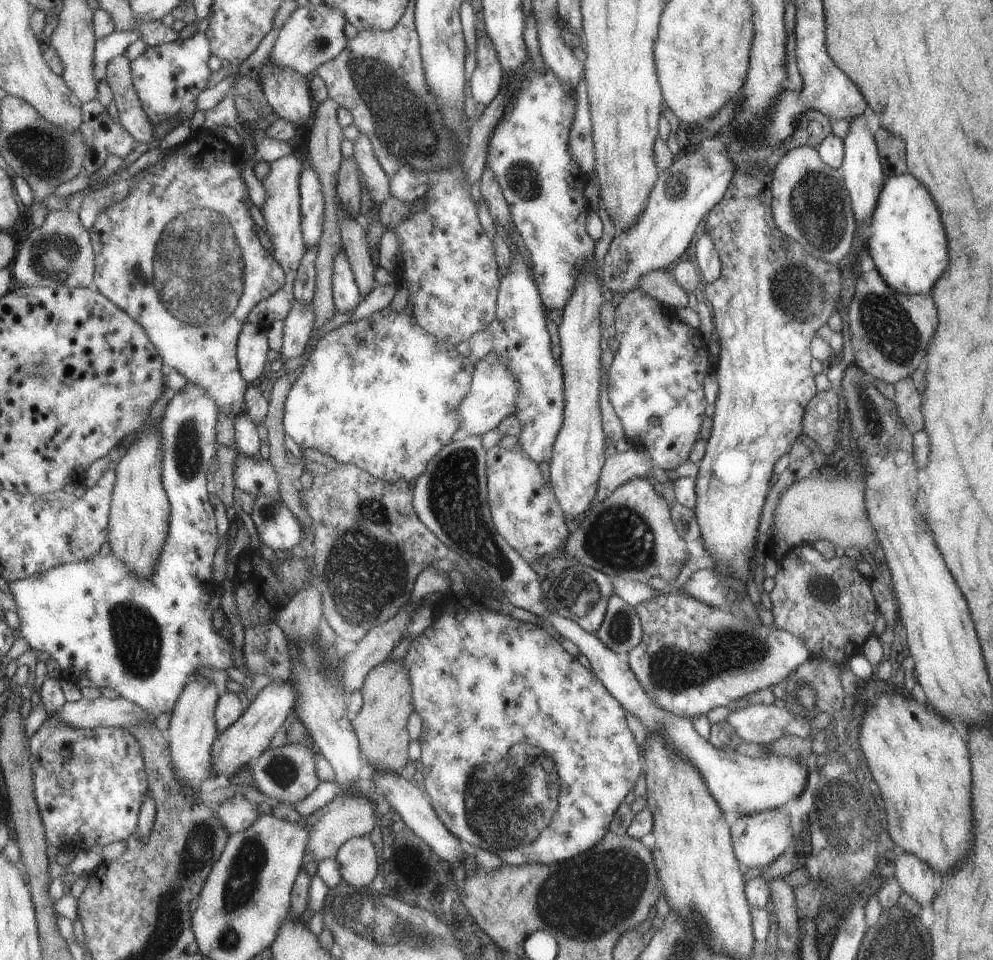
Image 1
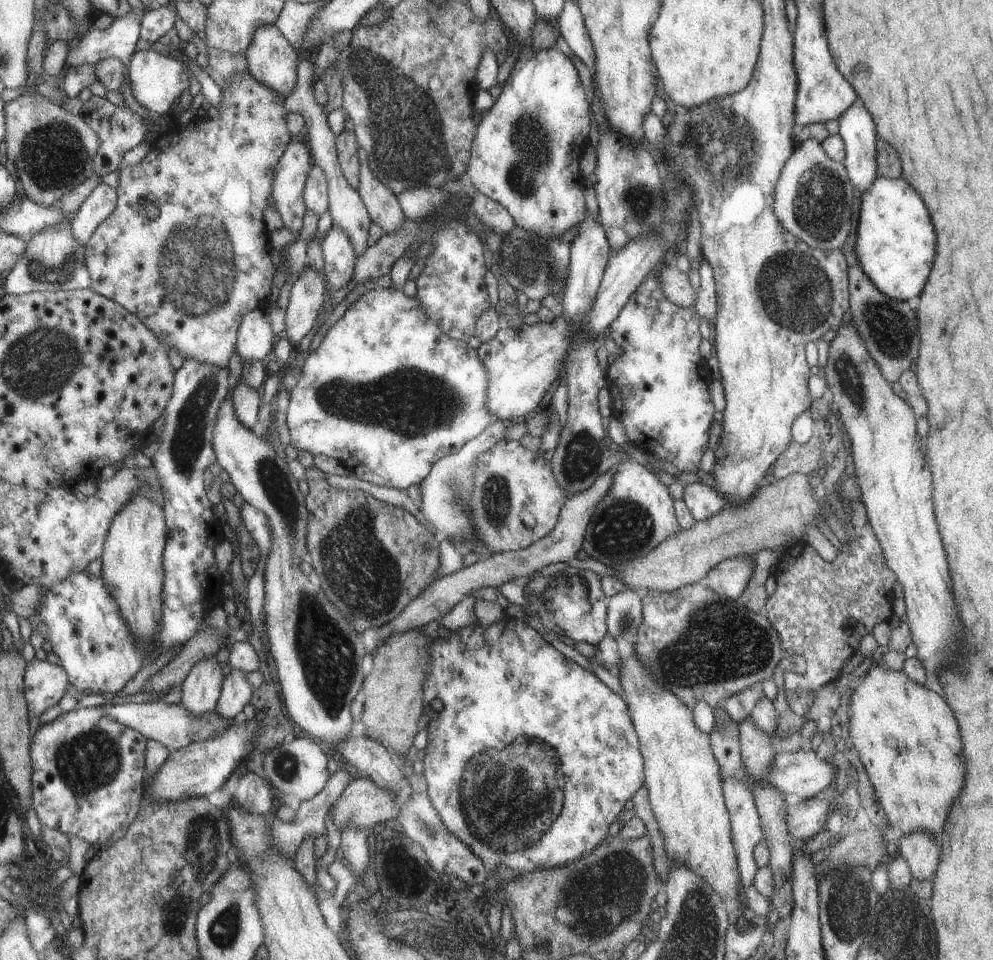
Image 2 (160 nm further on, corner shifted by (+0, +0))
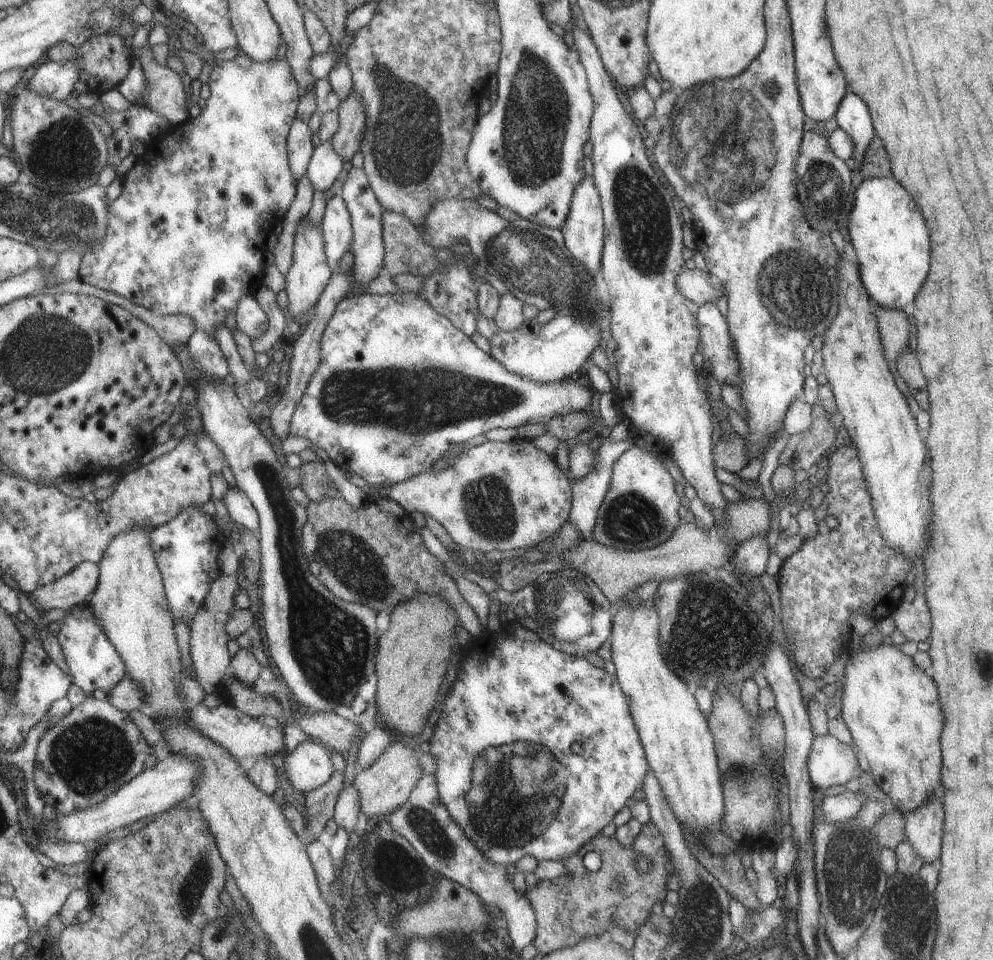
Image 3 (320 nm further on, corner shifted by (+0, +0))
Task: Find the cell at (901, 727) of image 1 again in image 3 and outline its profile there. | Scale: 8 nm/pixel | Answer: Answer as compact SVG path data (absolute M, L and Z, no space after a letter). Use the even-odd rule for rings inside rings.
M884 640L881 644L873 648L859 651L852 649L848 652L849 658L843 668L844 673L841 677L842 695L840 713L849 734L852 736L852 745L864 762L864 768L868 773L871 773L871 778L872 776L874 777L875 782L881 786L885 794L892 800L895 808L905 814L909 811L917 810L927 799L930 799L931 795L935 795L936 793L939 795L939 764L941 764L939 736L941 736L941 722L945 724L945 716L943 716L942 707L939 702L938 688L935 688L935 684L931 682L932 678L927 678L923 674L924 670L914 663L912 657L903 654L896 645L887 644L886 642Z

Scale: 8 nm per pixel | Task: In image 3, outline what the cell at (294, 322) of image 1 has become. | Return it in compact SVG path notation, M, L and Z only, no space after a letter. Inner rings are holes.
M303 219L296 224L292 246L292 263L284 276L283 294L288 298L287 310L290 319L298 319L302 314L306 316L307 310L317 302L319 295L325 290L330 276L333 274L330 265L326 263L320 226L311 226L309 223L304 223Z

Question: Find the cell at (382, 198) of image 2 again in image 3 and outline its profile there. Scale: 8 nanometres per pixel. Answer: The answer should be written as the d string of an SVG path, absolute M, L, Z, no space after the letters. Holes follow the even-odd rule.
M384 209L382 218L382 239L384 246L384 266L383 273L391 277L396 274L412 274L413 276L428 277L431 273L438 271L441 266L435 257L433 248L429 243L424 241L419 230L407 217Z

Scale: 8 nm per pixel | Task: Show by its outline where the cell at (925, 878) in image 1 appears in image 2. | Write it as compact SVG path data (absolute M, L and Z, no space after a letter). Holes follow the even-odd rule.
M925 831L901 835L897 851L905 859L913 879L925 880L937 868L940 848L936 839Z

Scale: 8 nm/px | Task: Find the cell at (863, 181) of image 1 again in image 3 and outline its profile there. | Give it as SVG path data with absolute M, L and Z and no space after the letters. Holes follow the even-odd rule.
M847 89L846 96L841 100L838 110L835 111L835 122L849 135L854 144L852 157L861 162L865 147L875 135L869 109L863 99Z

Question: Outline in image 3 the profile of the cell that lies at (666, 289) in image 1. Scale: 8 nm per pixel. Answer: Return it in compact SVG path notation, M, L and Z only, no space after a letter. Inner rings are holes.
M696 267L683 269L683 272L676 276L675 284L678 291L695 304L702 305L710 301L714 304L714 301L724 294L724 288L717 278Z

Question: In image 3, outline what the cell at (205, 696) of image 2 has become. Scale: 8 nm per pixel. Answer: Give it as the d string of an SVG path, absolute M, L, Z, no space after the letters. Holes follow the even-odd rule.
M221 574L210 584L210 590L205 598L205 603L198 608L195 620L191 623L190 649L193 658L194 674L204 694L216 692L227 666L229 666L229 654L227 654L228 634L225 631L226 620L229 619L229 610L233 608L233 594L237 590L237 580L233 574Z

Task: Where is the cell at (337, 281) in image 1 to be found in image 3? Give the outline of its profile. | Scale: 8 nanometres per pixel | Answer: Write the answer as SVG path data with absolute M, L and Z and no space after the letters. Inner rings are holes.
M333 195L326 200L320 223L320 231L325 248L326 263L336 270L340 256L346 251L352 237L350 214L341 195Z

